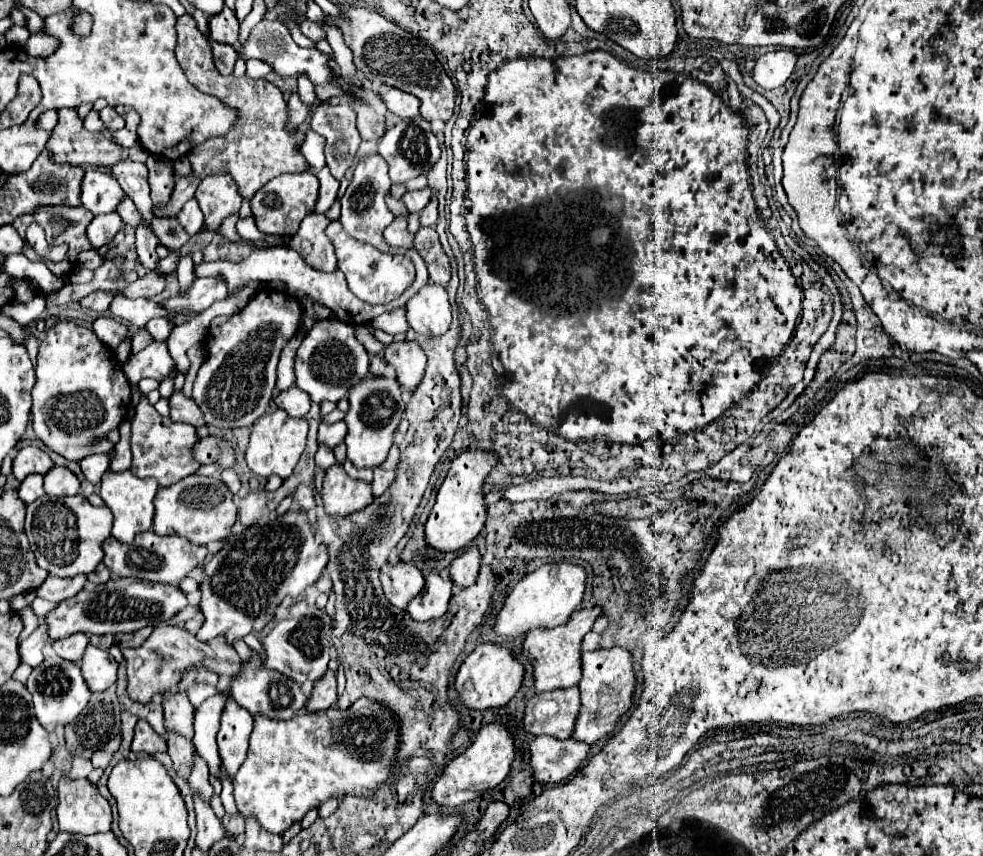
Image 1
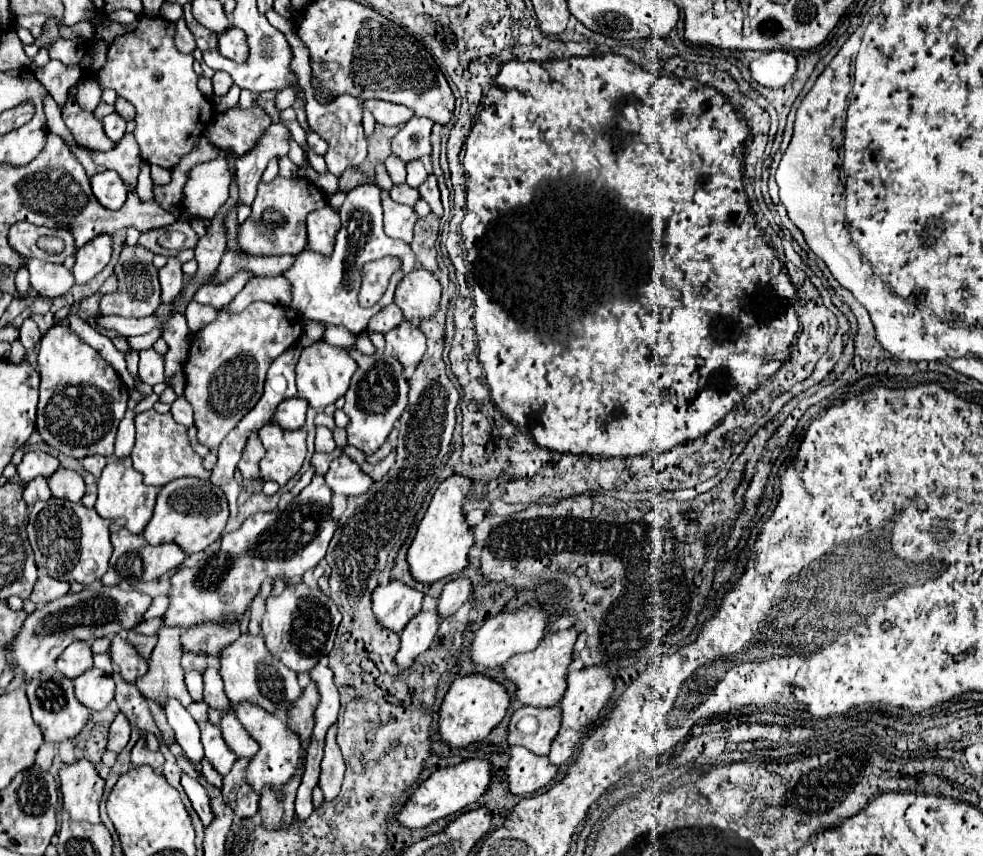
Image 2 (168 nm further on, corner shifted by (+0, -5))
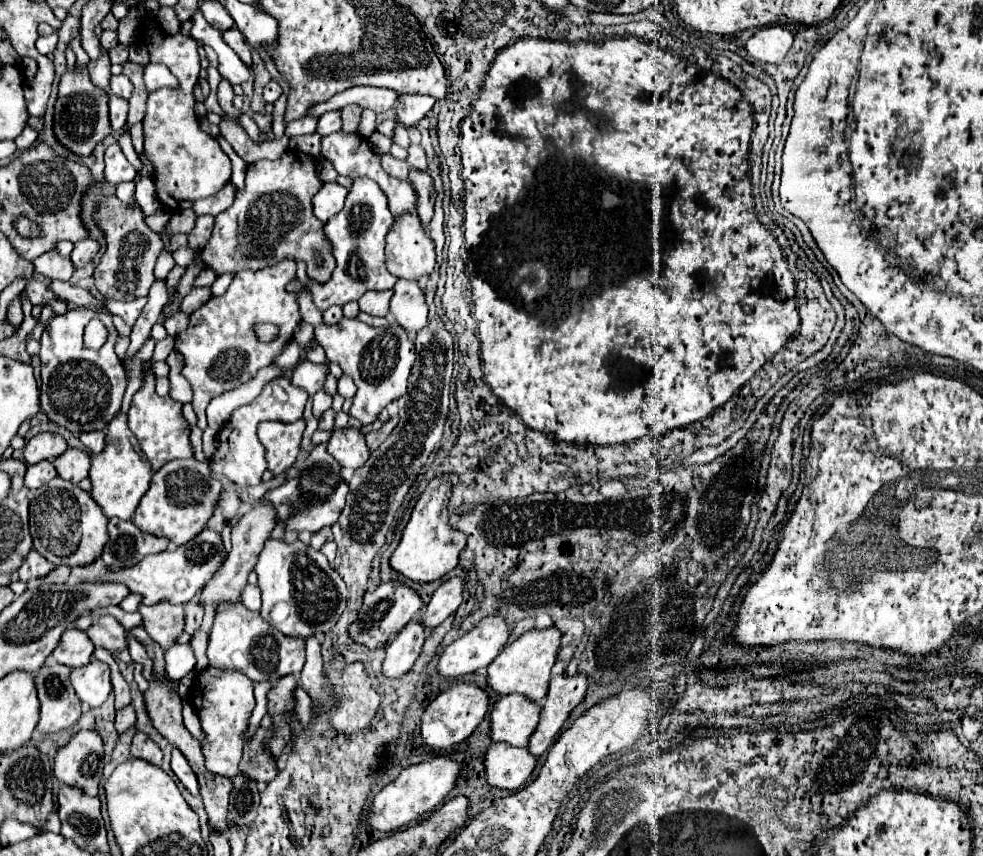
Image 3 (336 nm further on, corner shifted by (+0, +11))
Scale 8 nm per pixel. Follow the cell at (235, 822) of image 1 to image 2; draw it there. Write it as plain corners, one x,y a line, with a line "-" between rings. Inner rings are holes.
237,760
231,772
223,778
223,788
221,788
225,804
229,804
229,808
237,818
253,818
257,814
257,804
259,804
259,794
255,794
243,780
245,766
247,760

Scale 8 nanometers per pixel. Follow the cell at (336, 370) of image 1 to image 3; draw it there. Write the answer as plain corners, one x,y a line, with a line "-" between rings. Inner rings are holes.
305,360
305,362
299,364
297,370
293,372
291,384
297,386
297,388
303,388
309,396
313,396
317,390
323,388
325,374
327,374
327,366
317,366
317,364

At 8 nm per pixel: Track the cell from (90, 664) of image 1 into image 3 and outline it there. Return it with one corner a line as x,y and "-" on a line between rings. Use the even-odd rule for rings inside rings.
93,658
89,664
85,664
81,668
75,668
71,672
71,684
73,684
75,694
79,696
79,700
83,704
87,704
91,708
97,708
111,694
109,666

